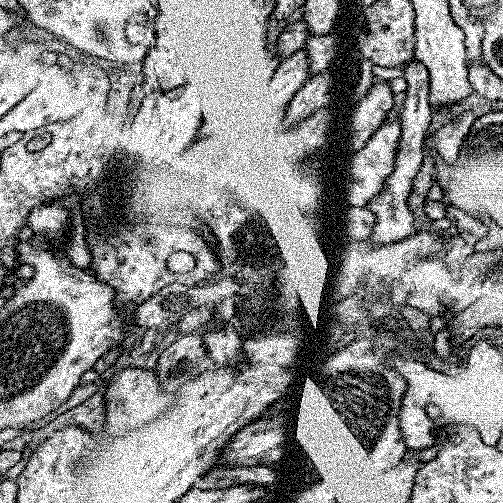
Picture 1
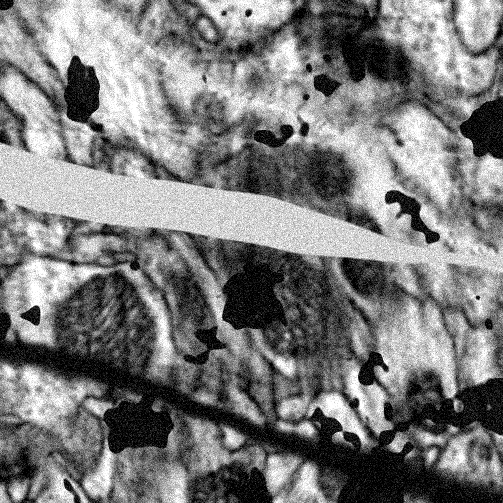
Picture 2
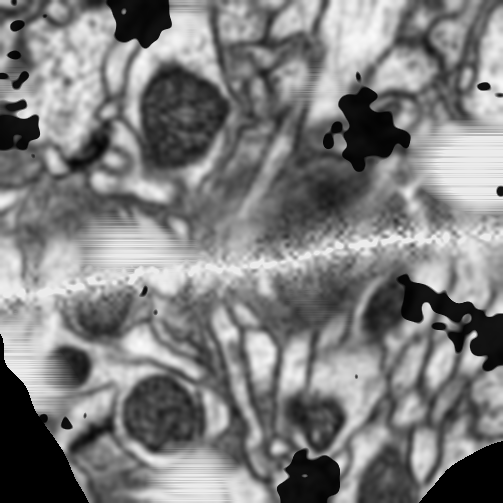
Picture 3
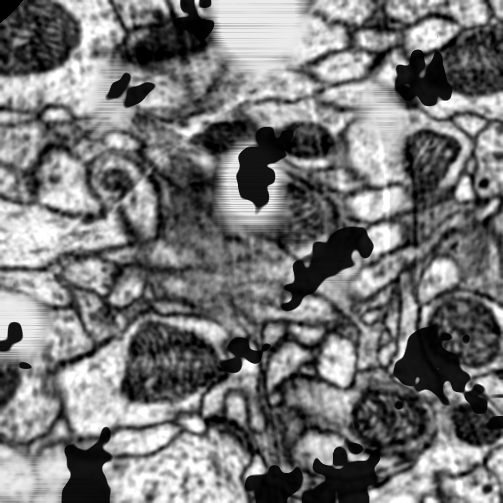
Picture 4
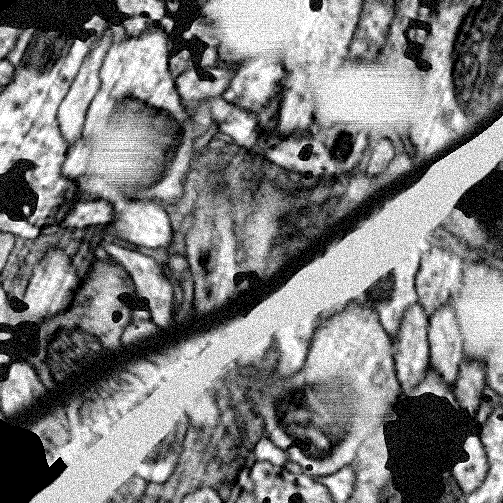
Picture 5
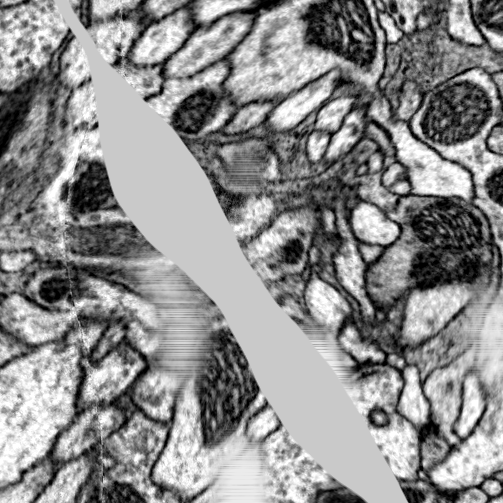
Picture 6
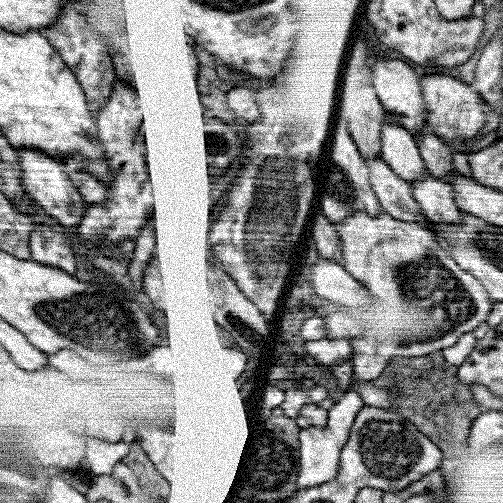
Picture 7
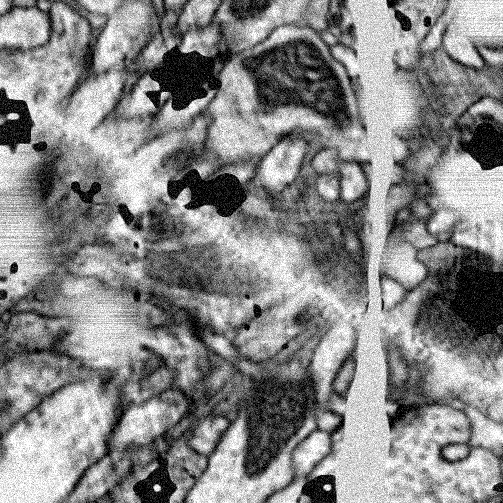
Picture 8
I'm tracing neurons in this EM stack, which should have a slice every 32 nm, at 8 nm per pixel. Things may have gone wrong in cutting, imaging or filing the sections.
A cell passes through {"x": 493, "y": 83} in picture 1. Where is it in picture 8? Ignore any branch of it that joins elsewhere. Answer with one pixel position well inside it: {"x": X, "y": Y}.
{"x": 458, "y": 43}

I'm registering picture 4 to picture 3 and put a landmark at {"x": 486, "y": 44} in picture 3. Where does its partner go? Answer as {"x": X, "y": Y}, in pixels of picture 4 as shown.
{"x": 20, "y": 100}

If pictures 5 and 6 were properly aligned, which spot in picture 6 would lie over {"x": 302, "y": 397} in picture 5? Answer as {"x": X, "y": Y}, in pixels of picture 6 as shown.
{"x": 349, "y": 45}

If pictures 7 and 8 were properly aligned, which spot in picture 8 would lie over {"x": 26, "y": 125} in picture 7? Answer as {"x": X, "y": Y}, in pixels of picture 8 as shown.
{"x": 90, "y": 441}

